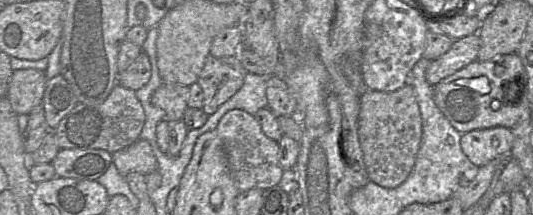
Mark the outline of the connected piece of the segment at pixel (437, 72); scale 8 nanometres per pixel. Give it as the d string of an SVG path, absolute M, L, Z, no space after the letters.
M479 33L454 40L451 48L445 54L430 62L426 70L427 81L435 86L442 79L477 60L480 47Z

